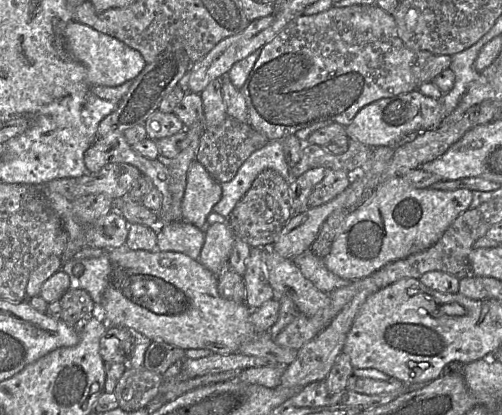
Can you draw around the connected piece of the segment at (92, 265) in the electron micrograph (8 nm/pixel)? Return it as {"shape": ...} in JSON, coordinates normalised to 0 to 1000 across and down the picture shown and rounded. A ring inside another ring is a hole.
{"shape":[[[213,602],[191,622],[139,624],[129,629],[122,643],[122,651],[135,660],[139,670],[139,696],[169,699],[191,737],[199,735],[215,684],[221,655],[221,634],[217,629],[221,605]],[[157,636],[165,639],[167,653],[151,667],[145,648]]]}

